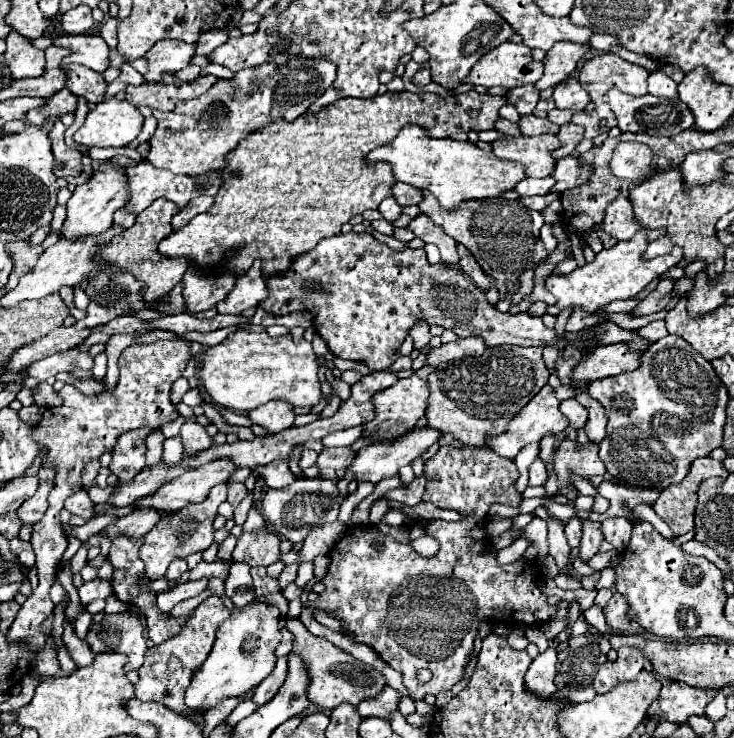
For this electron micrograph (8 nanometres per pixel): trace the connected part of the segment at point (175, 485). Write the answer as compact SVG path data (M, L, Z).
M213 460L205 466L199 466L197 470L191 470L183 474L181 478L175 478L167 482L165 486L157 488L155 494L147 494L145 498L133 502L133 506L139 510L141 506L153 506L155 510L179 510L187 502L203 502L205 496L209 494L211 486L227 482L229 472L227 472L227 462L229 462L229 472L235 468L231 460Z

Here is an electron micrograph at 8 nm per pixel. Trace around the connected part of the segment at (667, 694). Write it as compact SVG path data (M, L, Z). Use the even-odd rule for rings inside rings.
M660 678L661 692L649 706L649 716L663 722L687 722L693 714L705 714L705 706L715 698L715 690L699 690L683 682Z

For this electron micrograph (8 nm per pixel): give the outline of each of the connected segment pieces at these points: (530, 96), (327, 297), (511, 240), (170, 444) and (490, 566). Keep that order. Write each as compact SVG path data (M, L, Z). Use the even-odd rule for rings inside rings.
M527 84L527 86L517 86L507 90L505 98L509 104L519 108L519 114L531 114L535 110L535 104L539 102L539 92L535 90L533 84Z
M367 232L337 234L321 240L313 250L301 254L301 258L295 258L293 266L285 274L269 278L267 288L269 296L261 302L265 312L283 316L289 312L313 310L315 330L325 338L329 350L339 358L363 362L369 370L387 370L399 358L397 350L407 332L421 318L429 324L439 324L457 332L459 338L479 336L487 346L555 346L557 350L563 350L565 346L591 348L625 342L629 350L637 352L643 352L649 346L649 340L641 338L637 330L625 330L607 318L585 330L557 336L557 332L547 328L541 318L533 318L525 312L499 312L461 272L443 262L431 266L423 248L405 248L403 252L395 252ZM305 280L321 282L327 294L303 292ZM585 332L593 338L583 340L581 336Z
M425 190L423 200L419 202L419 210L427 214L435 224L439 224L445 234L471 250L479 266L497 280L499 294L505 294L507 280L517 280L523 270L533 268L537 262L543 262L547 258L547 252L539 240L539 230L543 226L541 212L529 210L517 200L483 198L463 202L457 210L445 210L443 206L439 206L437 198L433 198L433 194Z
M173 436L173 438L167 438L165 444L163 444L163 458L167 458L167 462L175 464L183 458L183 442L181 442L181 436Z
M441 446L439 452L425 460L427 486L423 494L423 502L431 502L441 509L453 509L465 518L457 522L447 522L436 519L421 524L415 521L409 527L410 538L431 536L439 542L439 552L431 558L417 554L409 544L397 544L391 536L381 534L373 526L353 526L337 546L333 546L329 560L329 572L323 578L325 592L319 594L319 600L308 603L310 610L325 610L333 612L343 620L343 628L355 634L355 642L371 646L383 662L387 662L393 670L403 672L403 684L409 690L413 700L423 700L425 694L439 694L451 690L455 682L461 680L463 668L469 662L469 654L473 650L473 640L479 630L479 622L483 618L499 620L499 622L523 622L523 624L543 624L549 622L551 616L557 612L557 606L547 604L547 596L539 590L537 580L541 582L543 574L539 564L531 564L519 558L513 564L499 566L495 556L487 548L487 536L483 526L487 522L487 510L493 502L509 504L513 508L519 506L521 494L515 490L515 480L519 478L519 470L513 460L501 458L491 448L479 446ZM379 542L383 548L377 550L373 544ZM419 670L431 670L433 678L425 684L417 680Z

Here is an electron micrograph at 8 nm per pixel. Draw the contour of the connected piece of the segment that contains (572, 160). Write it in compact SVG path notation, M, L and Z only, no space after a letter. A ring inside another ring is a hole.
M575 156L559 158L551 178L555 180L555 190L561 194L563 190L569 190L573 186L583 184L589 178L589 168L581 168L579 160Z

